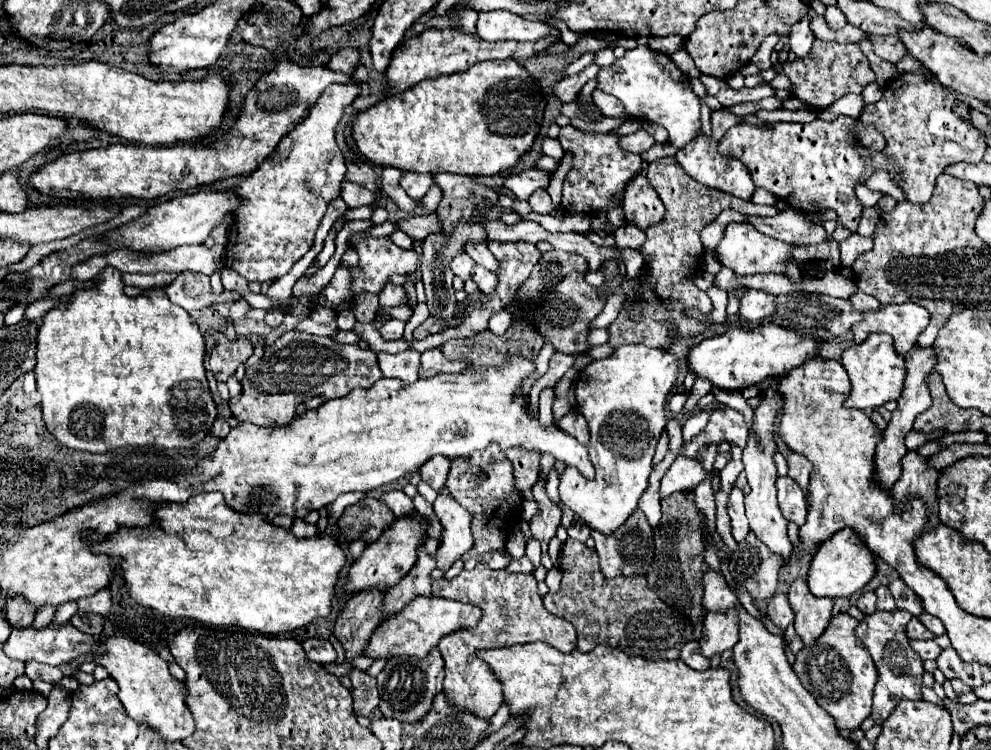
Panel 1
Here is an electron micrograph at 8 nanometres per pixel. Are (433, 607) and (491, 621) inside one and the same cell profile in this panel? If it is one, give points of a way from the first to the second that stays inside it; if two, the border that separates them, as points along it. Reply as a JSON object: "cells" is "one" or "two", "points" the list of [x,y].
{"cells":"two","points":[[432,595],[473,604],[483,610],[482,619],[475,628],[458,630],[458,632],[442,638],[437,647]]}

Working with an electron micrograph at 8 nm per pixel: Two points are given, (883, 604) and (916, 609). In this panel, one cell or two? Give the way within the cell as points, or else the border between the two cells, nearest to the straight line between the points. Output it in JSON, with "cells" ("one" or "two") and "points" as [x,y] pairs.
{"cells":"two","points":[[887,585],[887,587],[890,589],[890,592],[892,593],[892,596],[894,597],[897,609]]}

